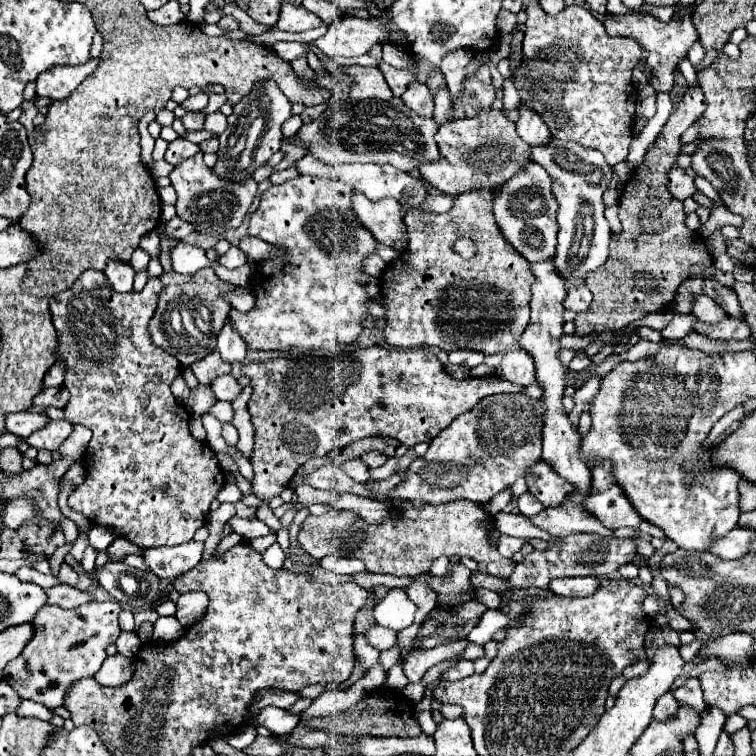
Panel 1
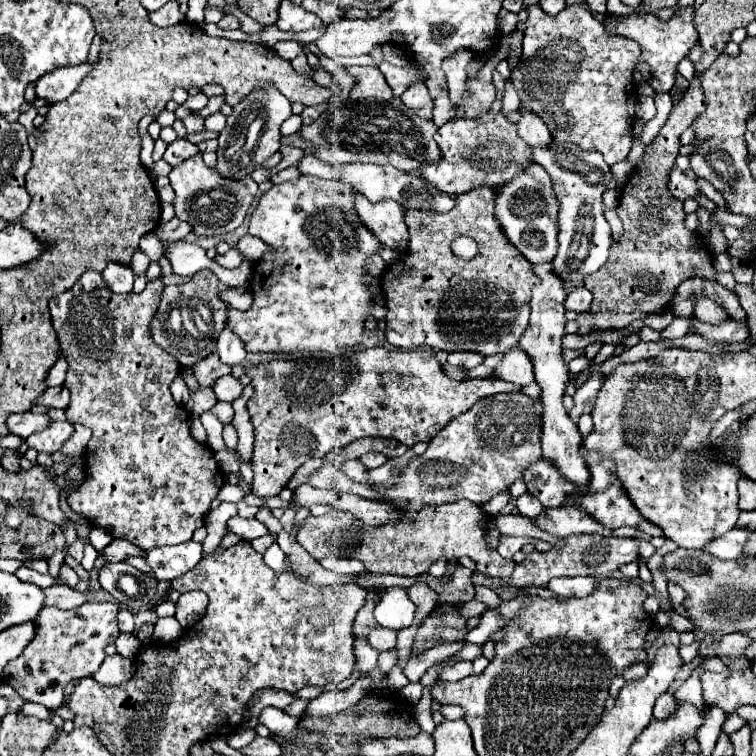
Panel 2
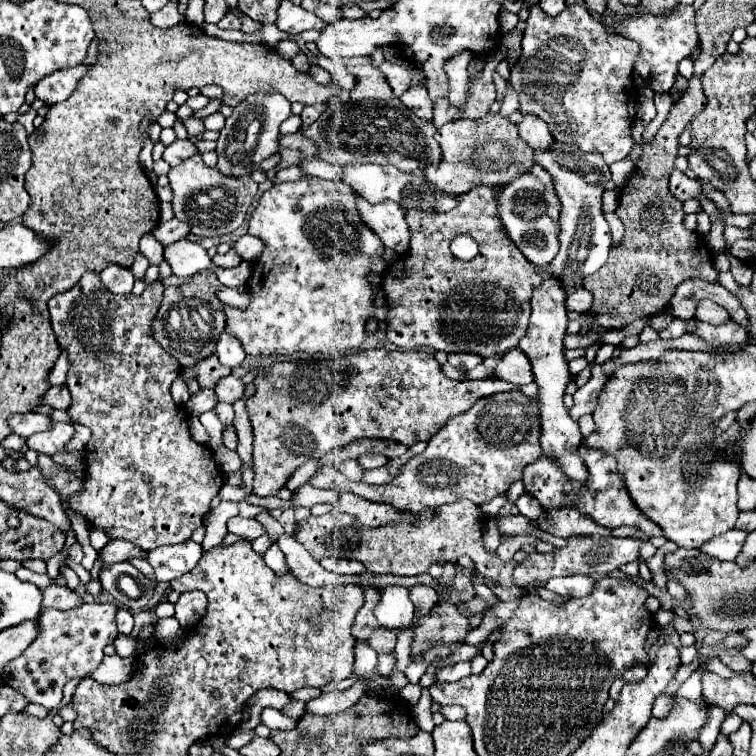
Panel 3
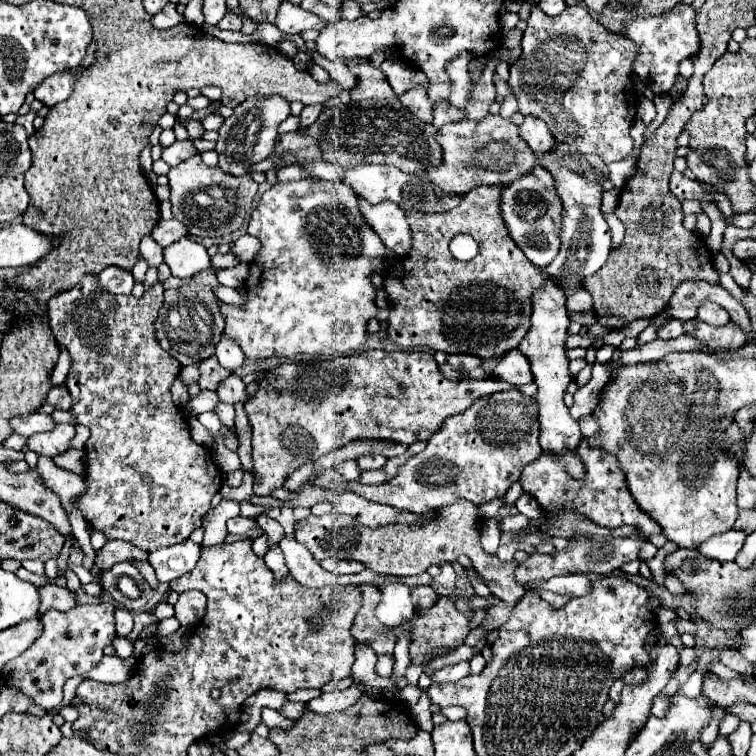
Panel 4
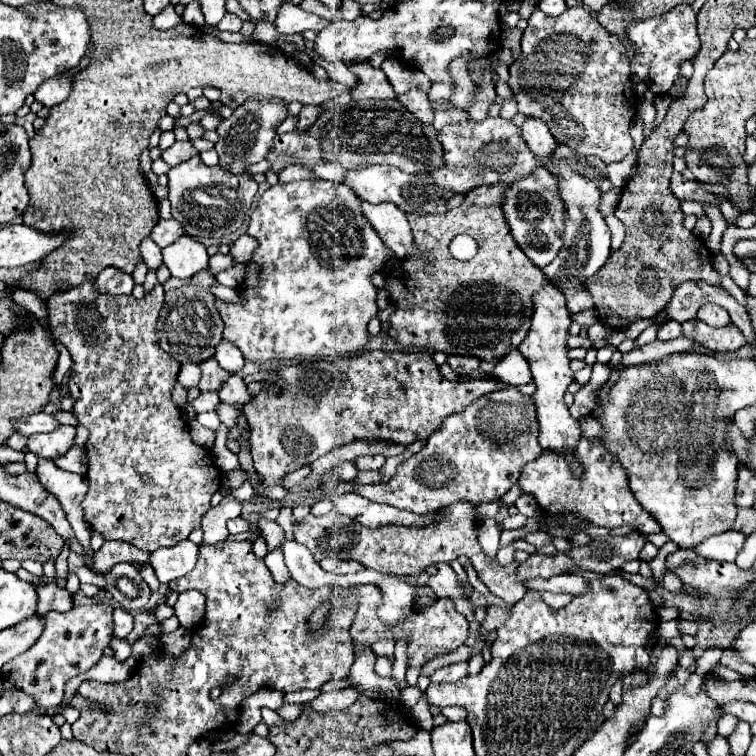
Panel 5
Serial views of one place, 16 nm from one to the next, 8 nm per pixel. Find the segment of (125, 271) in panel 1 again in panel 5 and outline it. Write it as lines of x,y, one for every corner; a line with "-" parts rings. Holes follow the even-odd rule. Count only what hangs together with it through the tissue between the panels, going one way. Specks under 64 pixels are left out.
114,267
104,269
94,280
94,288
100,294
112,294
112,296
120,296
120,294
132,294
134,288
134,280
132,275
122,272

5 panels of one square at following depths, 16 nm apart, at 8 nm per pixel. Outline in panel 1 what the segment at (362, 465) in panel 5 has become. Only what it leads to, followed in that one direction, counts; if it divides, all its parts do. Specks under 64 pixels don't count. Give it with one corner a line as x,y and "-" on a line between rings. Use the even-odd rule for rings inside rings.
368,452
368,454
364,454
362,456
362,462
368,466
368,468
378,468
378,466
382,466
382,464
386,464
386,456
384,454
380,454
380,452

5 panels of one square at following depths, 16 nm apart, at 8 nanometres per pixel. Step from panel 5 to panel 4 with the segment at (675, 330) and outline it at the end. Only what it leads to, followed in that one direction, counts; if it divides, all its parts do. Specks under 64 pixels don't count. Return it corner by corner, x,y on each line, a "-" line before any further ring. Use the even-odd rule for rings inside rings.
670,320
666,326
662,326
658,330
658,338
660,340
670,340
670,338
678,338
682,334
682,324
684,322
678,322
678,320

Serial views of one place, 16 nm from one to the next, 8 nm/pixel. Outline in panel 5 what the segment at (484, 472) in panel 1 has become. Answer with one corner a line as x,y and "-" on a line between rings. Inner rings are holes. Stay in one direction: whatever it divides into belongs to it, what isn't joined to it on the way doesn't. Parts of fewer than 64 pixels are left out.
512,386
484,394
462,412
446,416
440,428
426,440
426,446
404,460
384,486
356,486
354,492
416,514
434,512
460,500
470,504
494,502
518,480
524,464
536,460
540,454
532,398

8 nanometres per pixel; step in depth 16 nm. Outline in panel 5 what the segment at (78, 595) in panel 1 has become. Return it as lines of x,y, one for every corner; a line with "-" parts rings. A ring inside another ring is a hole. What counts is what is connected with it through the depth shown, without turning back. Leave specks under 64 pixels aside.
54,582
38,586
36,592
38,592
38,606
36,606
38,616
48,614
50,610
68,612
74,606
74,598
64,588
58,588

